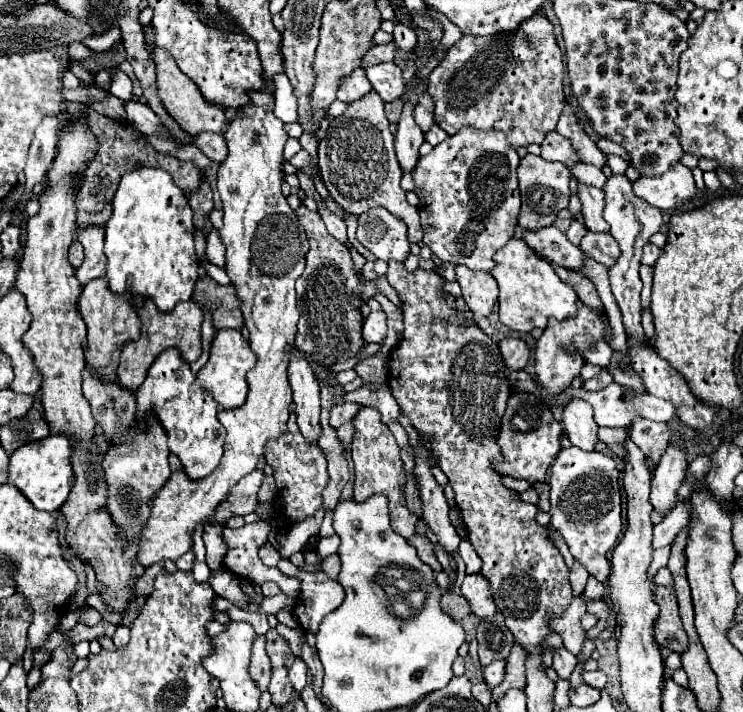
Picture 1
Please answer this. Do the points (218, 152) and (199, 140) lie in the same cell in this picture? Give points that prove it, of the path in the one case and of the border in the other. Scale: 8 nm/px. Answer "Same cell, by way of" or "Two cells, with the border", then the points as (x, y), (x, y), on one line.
Same cell, by way of (215, 155)

